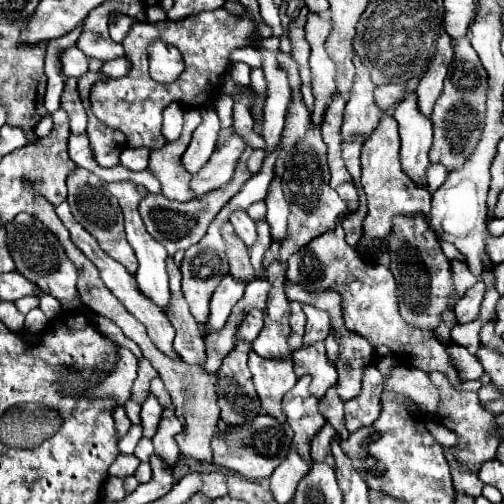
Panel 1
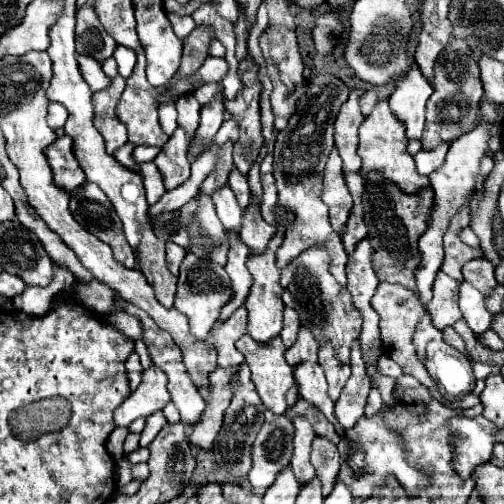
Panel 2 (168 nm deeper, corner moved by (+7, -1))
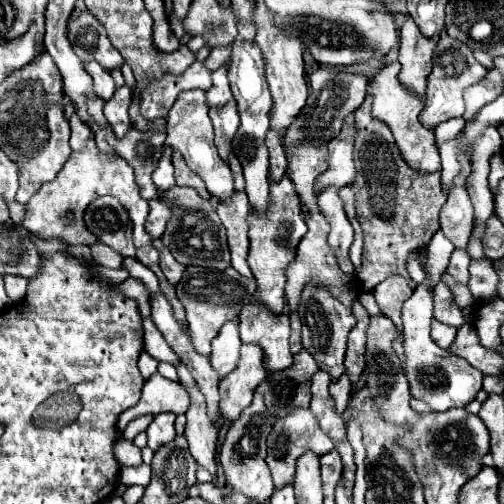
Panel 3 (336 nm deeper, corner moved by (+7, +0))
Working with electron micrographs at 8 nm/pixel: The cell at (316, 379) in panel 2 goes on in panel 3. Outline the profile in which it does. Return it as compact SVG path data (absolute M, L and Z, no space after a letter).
M318 370L312 376L312 400L310 400L310 410L316 416L320 428L334 440L334 448L342 456L344 464L344 478L348 480L348 488L354 486L354 450L346 438L346 420L342 414L336 412L334 398L328 392L330 386L330 374L324 370Z

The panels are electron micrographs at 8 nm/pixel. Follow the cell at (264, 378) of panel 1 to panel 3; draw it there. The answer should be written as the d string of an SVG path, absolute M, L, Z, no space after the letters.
M246 308L238 316L240 340L244 344L258 344L264 352L264 370L268 376L292 366L292 352L288 348L290 320L288 310L280 316L268 316L264 308Z

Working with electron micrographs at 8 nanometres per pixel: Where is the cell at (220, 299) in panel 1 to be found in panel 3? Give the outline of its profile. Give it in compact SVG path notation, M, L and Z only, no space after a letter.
M236 192L228 204L218 204L218 216L228 232L228 248L232 256L232 268L240 272L244 278L252 278L252 272L246 264L248 252L248 214L250 204L246 192Z

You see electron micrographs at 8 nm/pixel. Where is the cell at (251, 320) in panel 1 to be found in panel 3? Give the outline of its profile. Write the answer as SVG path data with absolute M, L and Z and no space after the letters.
M230 320L220 328L218 336L212 340L210 362L220 374L220 378L224 378L236 368L238 358L240 358L240 346L242 342L238 338L238 322Z

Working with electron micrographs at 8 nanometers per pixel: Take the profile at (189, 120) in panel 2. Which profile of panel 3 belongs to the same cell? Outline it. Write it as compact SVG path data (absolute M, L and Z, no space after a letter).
M202 90L180 92L166 122L168 122L168 136L166 136L166 142L162 148L170 148L170 146L176 148L184 156L186 164L206 182L206 188L212 198L216 198L218 202L230 200L234 194L234 180L230 168L220 160L216 146L214 146L214 132L212 132L212 122L208 116L204 92Z

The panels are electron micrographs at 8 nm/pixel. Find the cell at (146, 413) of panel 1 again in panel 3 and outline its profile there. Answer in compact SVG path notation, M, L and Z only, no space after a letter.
M164 412L164 414L154 416L146 434L148 434L148 448L152 448L152 450L156 450L162 444L166 444L168 440L172 440L172 436L176 436L176 432L174 432L174 414Z

